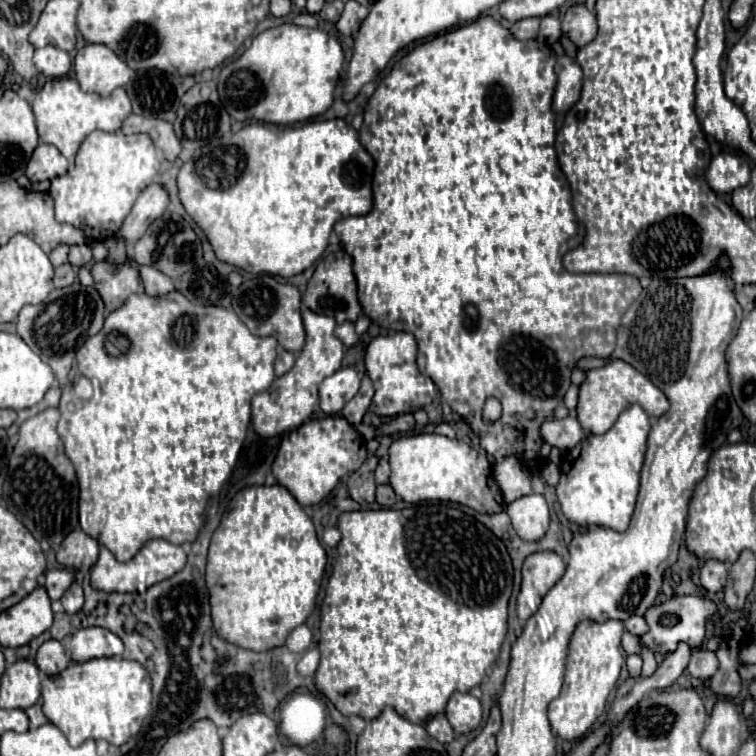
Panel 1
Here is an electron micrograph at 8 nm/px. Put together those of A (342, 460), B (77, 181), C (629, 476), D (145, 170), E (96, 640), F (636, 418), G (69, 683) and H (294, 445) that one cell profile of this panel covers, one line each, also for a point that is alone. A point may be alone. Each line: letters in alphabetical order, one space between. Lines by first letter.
A H
B D
C F
E
G

